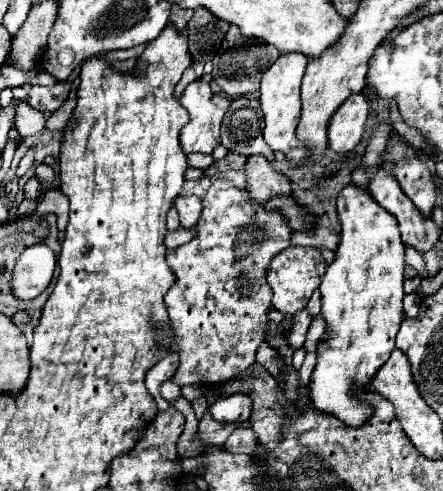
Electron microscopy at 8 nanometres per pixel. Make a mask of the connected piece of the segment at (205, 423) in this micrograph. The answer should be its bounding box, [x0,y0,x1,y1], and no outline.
[198,414,250,444]

